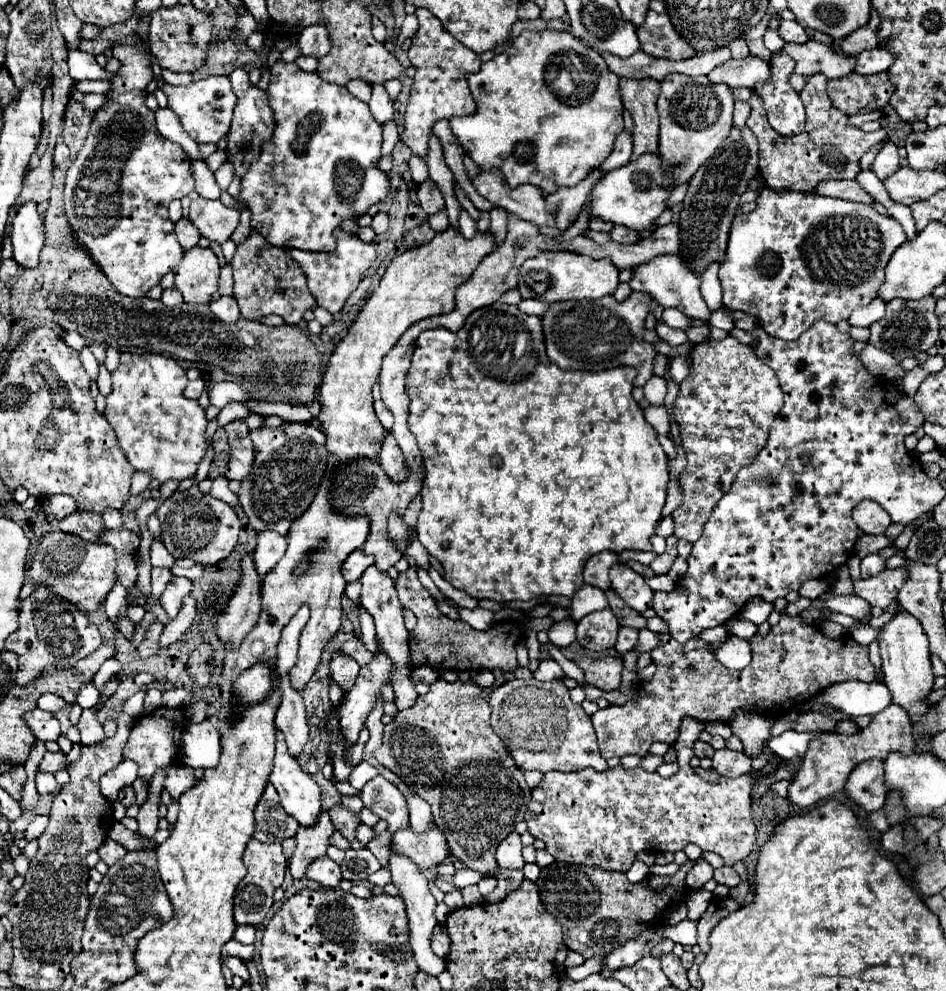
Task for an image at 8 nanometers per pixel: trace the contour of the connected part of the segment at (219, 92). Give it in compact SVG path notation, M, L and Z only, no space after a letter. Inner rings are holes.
M206 77L202 81L194 81L190 85L180 87L174 87L164 79L158 79L156 83L166 93L168 107L180 117L184 131L196 143L218 143L222 137L226 137L232 121L232 111L236 105L236 95L232 91L228 77Z

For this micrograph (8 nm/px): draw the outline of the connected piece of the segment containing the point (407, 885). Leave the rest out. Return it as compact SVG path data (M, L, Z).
M392 851L390 855L390 869L392 869L392 883L396 885L396 889L400 891L400 897L406 903L406 911L408 911L408 925L410 925L410 935L412 935L412 949L416 955L416 963L422 971L430 973L430 975L440 975L446 969L446 961L440 959L438 955L434 955L434 951L430 949L430 935L432 929L436 925L436 899L428 889L428 881L426 877L420 873L420 869L416 867L416 863L412 859L408 859L406 855L400 855L396 851Z

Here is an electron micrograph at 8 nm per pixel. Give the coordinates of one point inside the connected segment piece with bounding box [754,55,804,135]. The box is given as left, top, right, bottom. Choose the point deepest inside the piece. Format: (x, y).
(785, 111)

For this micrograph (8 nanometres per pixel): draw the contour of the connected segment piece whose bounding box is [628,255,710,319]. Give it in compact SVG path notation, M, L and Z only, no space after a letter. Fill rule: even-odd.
M660 255L648 263L632 267L632 279L628 281L632 291L650 293L662 307L678 307L692 319L710 319L710 309L700 295L700 279L692 273L678 255Z

